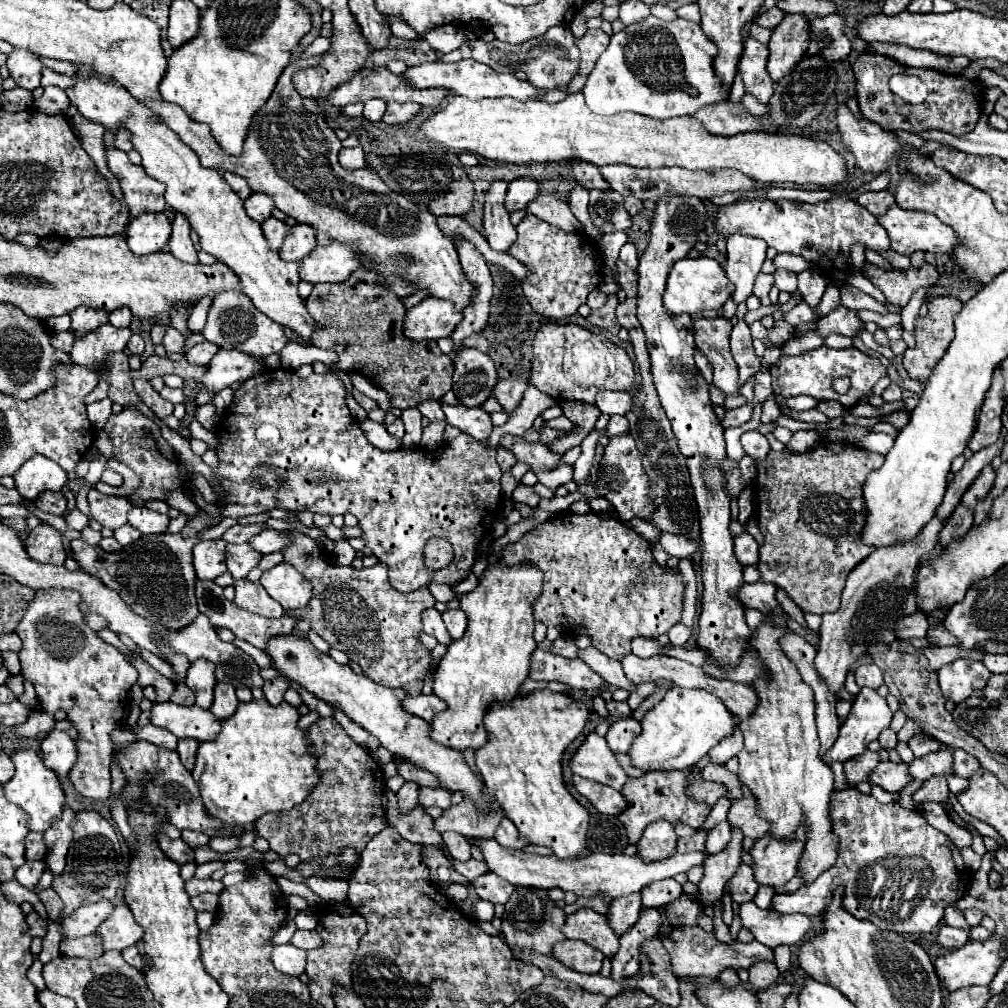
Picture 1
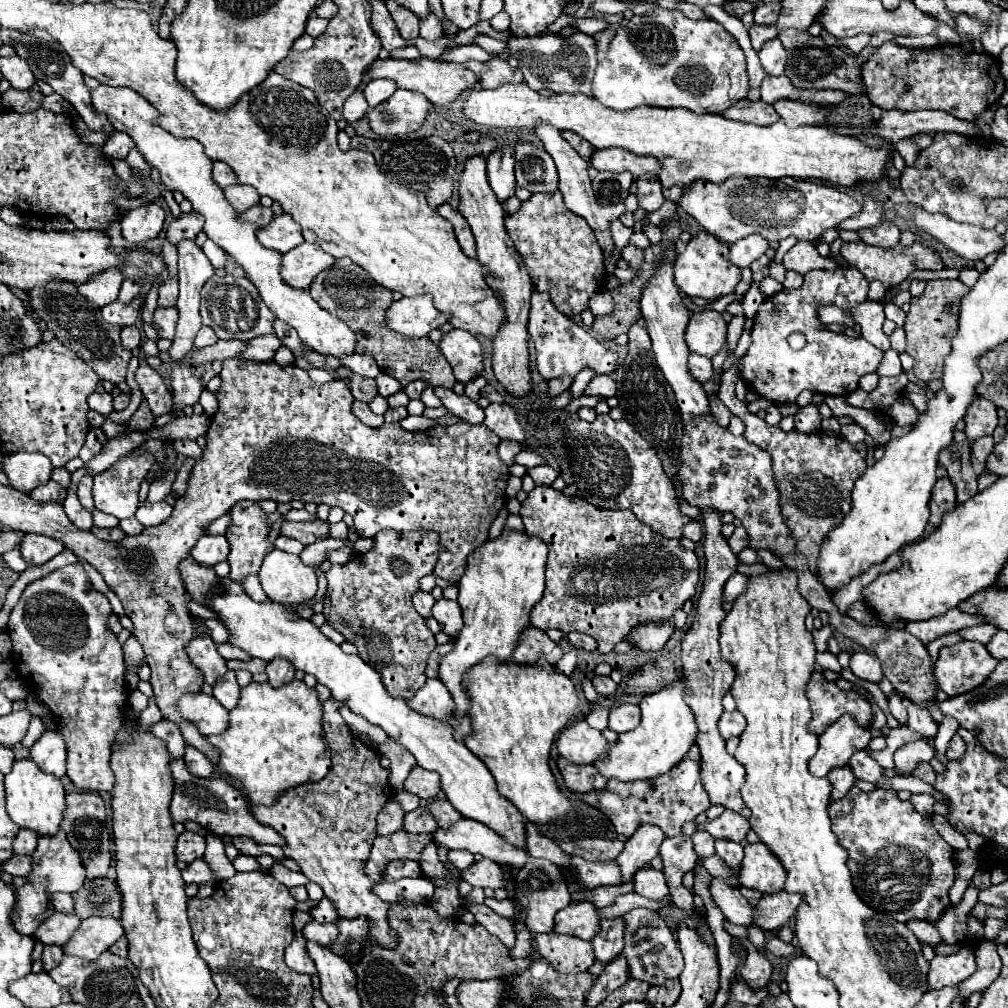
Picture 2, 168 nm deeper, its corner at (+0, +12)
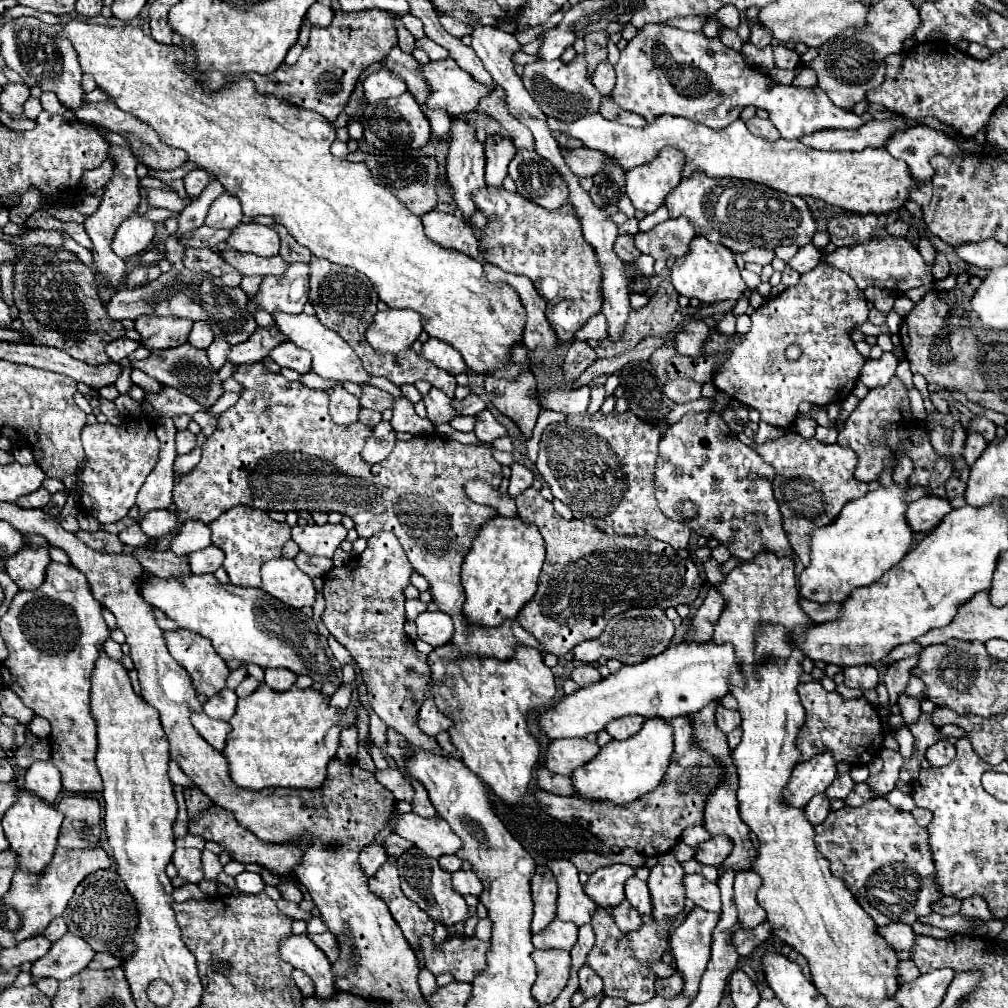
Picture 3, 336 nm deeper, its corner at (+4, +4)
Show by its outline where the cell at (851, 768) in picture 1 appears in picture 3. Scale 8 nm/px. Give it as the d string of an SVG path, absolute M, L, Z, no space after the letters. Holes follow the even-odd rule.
M825 794L815 796L807 806L805 806L805 816L807 820L811 820L813 826L821 824L829 814L829 798Z

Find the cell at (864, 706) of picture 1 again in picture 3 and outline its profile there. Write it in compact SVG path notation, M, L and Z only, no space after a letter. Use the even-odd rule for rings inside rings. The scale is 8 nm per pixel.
M829 752L819 754L809 762L797 764L787 784L787 792L783 792L783 802L795 808L805 808L815 794L825 792L825 788L833 782L833 778L835 778L835 760Z

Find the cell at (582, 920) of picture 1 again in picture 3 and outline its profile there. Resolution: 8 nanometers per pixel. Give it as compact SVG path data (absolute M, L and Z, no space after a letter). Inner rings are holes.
M553 920L543 928L543 932L533 934L533 946L535 948L561 948L571 950L577 940L577 926L571 922Z

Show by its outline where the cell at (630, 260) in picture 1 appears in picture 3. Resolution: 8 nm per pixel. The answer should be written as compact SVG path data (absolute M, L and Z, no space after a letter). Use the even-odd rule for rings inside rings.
M685 218L665 220L651 228L649 232L635 234L635 246L643 252L657 258L681 258L687 254L689 242L697 232Z

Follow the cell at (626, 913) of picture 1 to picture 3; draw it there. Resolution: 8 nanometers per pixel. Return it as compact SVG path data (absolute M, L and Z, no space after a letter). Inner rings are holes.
M587 964L579 970L579 988L581 988L585 1000L587 1000L587 998L597 998L597 996L603 994L603 992L601 992L601 990L603 990L601 978L599 978Z

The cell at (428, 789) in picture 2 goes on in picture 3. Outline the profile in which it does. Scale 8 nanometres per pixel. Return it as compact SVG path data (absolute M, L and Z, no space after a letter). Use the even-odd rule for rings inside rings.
M397 768L375 770L375 778L377 778L379 784L383 784L389 792L393 792L395 800L407 800L407 802L411 802L411 798L413 798L411 784L407 784L407 780L403 778L403 774L401 774Z

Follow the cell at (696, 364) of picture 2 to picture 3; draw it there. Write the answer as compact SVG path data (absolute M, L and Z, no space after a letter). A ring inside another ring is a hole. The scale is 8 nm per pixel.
M685 378L683 380L673 380L673 382L667 382L665 394L671 402L685 404L685 402L701 398L701 384L697 384L693 380L685 380Z

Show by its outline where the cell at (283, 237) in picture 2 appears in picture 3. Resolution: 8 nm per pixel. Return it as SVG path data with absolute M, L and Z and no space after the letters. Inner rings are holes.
M239 224L231 230L227 244L239 252L251 252L263 258L279 254L279 236L273 228L261 224Z

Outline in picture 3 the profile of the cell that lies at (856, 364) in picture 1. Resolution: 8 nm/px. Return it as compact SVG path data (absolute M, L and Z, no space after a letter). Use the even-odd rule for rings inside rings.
M823 262L811 272L801 274L797 286L785 288L783 294L769 298L763 306L759 306L751 314L751 330L747 334L723 336L719 334L717 328L711 328L711 336L707 336L707 344L703 344L703 354L711 358L719 358L719 356L725 358L713 374L713 384L729 398L755 408L761 414L763 422L787 430L793 426L797 416L797 406L801 402L811 402L815 406L827 406L831 402L841 404L851 394L865 364L865 358L857 352L851 340L851 332L855 326L867 322L867 314L869 308L865 296L851 280L851 276ZM791 344L797 344L801 348L801 356L797 360L789 360L785 356L785 350Z

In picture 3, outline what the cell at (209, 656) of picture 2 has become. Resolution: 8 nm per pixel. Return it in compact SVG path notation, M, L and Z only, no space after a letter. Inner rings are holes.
M179 628L165 632L165 642L171 656L189 672L191 682L199 694L209 698L225 688L231 670L205 636Z

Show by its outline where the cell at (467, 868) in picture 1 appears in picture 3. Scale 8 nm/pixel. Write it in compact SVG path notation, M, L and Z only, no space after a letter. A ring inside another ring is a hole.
M453 854L439 858L439 864L441 864L441 868L447 870L447 872L457 872L457 870L461 870L461 860L459 860L457 856L453 856Z

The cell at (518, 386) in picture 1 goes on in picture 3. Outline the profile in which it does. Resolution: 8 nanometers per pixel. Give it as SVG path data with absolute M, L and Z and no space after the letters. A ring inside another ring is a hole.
M469 394L469 396L463 398L463 400L455 400L455 398L453 398L453 408L455 408L461 416L475 416L477 412L485 410L487 406L485 406L485 402L483 402L477 394Z

